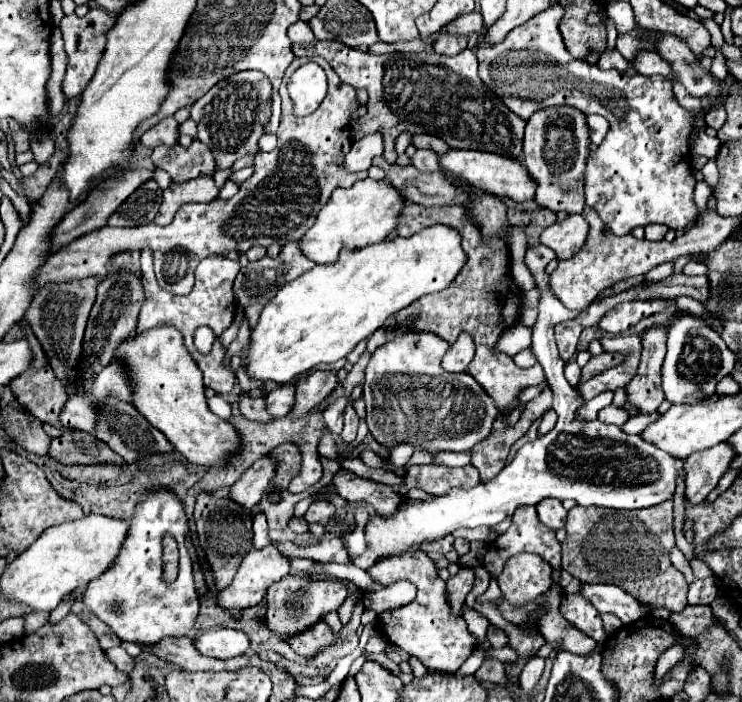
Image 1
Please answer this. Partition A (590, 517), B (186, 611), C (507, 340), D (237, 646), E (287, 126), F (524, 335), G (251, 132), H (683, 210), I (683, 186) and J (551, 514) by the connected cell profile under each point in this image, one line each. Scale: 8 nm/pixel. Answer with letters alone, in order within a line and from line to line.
A
B
C F
D
E
G
H I
J

